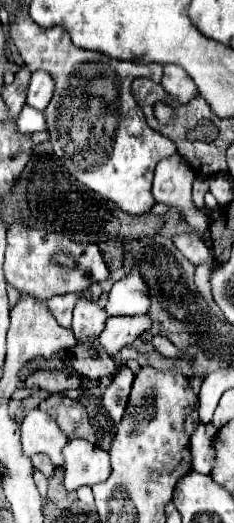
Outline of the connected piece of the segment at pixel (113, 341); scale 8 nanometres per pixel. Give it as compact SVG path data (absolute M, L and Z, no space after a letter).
M149 314L139 316L111 316L103 334L89 342L89 346L105 350L109 356L115 356L123 346L137 340L141 334L149 332L153 326L153 318Z

